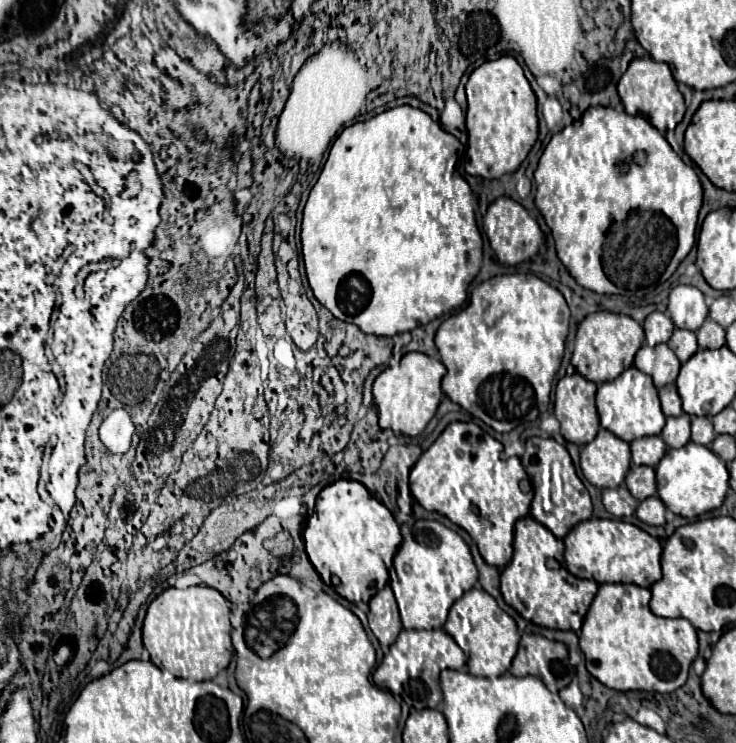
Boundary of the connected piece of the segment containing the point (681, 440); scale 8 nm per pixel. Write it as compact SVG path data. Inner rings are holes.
M682 413L678 417L668 417L666 425L660 433L660 437L666 441L668 447L682 447L690 441L690 415Z

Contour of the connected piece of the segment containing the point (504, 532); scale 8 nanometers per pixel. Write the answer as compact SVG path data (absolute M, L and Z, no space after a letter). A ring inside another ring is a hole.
M456 421L450 423L440 437L432 443L430 449L422 453L422 457L416 461L416 465L410 469L410 491L415 501L420 503L428 511L438 511L440 515L446 515L452 523L460 525L468 531L468 535L478 545L480 555L488 565L494 567L506 567L512 557L512 541L514 541L514 523L520 517L526 517L530 513L530 503L534 493L524 491L522 483L526 483L528 475L520 463L518 457L506 457L504 445L490 437L484 429L480 429L476 423L464 423Z

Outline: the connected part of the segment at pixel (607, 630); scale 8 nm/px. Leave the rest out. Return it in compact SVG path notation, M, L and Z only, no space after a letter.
M604 583L600 585L580 629L580 649L592 677L616 691L658 691L672 693L686 683L688 667L698 653L696 629L686 619L656 617L650 609L650 591L638 585Z

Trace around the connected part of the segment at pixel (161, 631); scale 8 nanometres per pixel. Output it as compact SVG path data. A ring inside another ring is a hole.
M198 585L188 589L170 587L162 591L148 607L144 619L144 647L154 665L162 665L174 677L206 681L214 679L218 671L226 669L234 649L230 641L230 607L228 601L212 587Z

